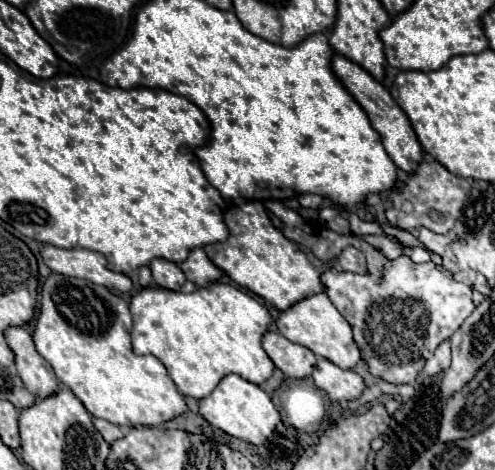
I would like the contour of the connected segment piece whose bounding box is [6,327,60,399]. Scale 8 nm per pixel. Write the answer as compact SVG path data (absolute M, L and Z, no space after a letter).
M22 327L6 329L6 341L10 349L16 353L18 375L34 397L46 399L60 391L54 369L42 355L38 355L32 335L26 329Z

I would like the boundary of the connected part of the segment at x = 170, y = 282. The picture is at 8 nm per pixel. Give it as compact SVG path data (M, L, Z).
M154 259L150 263L150 269L152 269L152 277L154 281L160 285L160 287L166 287L166 289L180 289L186 281L184 273L180 271L180 267L176 263L170 263L170 261L164 261L164 259Z

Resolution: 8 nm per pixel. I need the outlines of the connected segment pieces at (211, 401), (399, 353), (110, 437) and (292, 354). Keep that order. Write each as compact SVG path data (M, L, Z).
M226 375L218 387L200 401L200 415L216 429L222 429L224 433L238 437L242 441L248 441L252 445L262 445L268 437L274 435L276 425L280 423L280 413L274 407L270 395L262 391L258 385L238 377L238 375Z
M266 201L264 205L286 223L284 235L288 239L312 249L312 253L322 261L334 259L348 245L358 247L366 255L368 275L338 273L330 269L322 275L322 283L334 307L352 325L354 341L358 343L362 359L368 363L372 375L394 385L414 383L416 375L424 367L424 361L428 361L436 347L444 339L450 339L452 333L474 311L472 289L454 281L450 275L444 275L432 261L416 265L408 255L388 261L366 241L338 235L328 227L310 227L296 211L286 209L280 201Z
M94 417L92 423L94 423L94 427L98 429L98 433L100 433L108 443L112 443L112 441L124 437L124 431L122 431L120 427L116 427L116 425L112 425L112 423L104 421L104 419L96 419L96 417Z
M266 333L264 335L264 349L274 365L284 371L284 375L294 379L306 379L314 371L316 357L310 349L296 345L282 337L280 333Z

